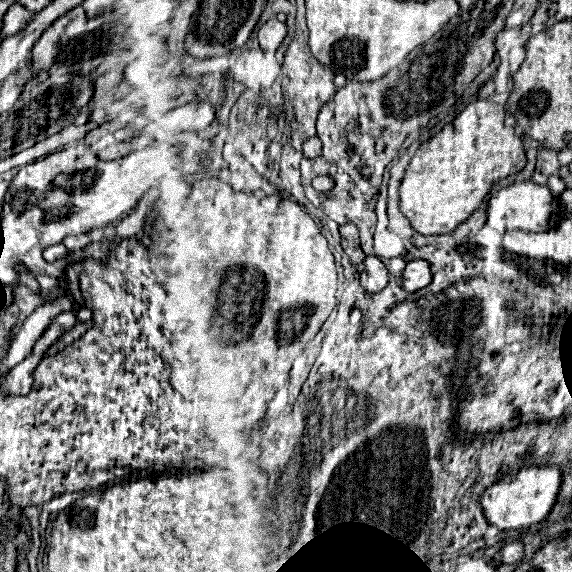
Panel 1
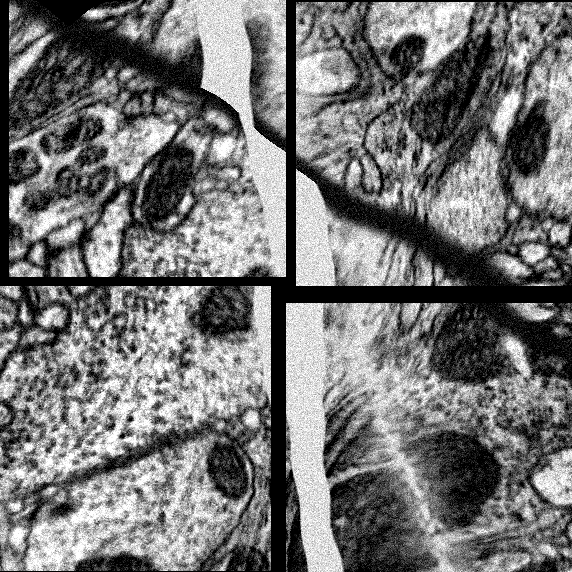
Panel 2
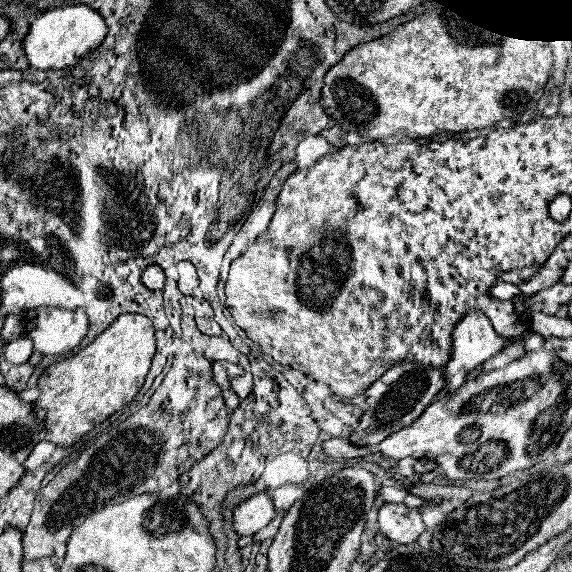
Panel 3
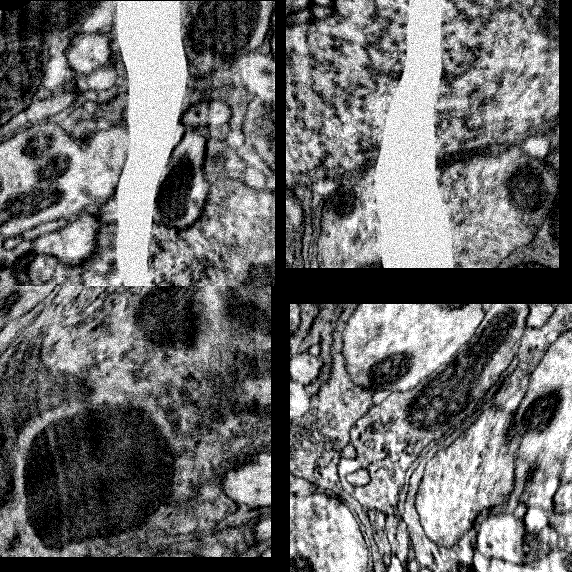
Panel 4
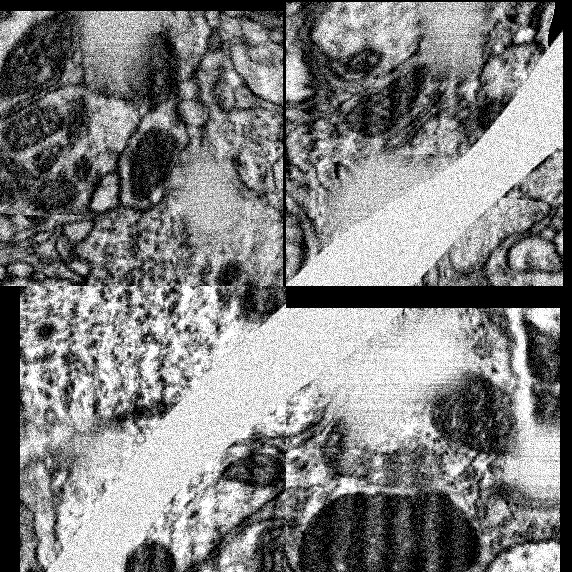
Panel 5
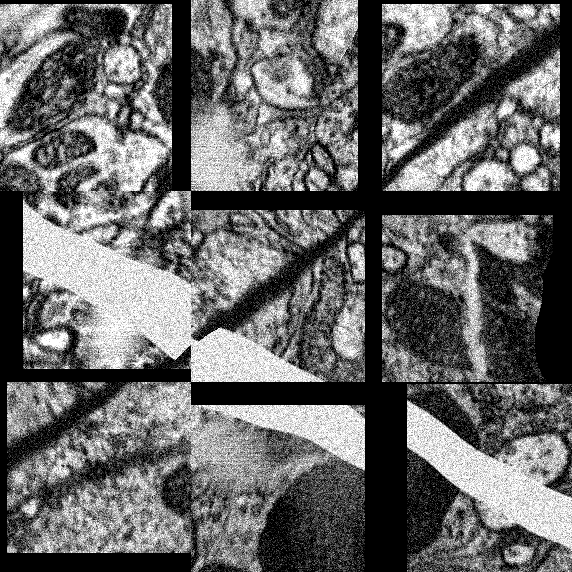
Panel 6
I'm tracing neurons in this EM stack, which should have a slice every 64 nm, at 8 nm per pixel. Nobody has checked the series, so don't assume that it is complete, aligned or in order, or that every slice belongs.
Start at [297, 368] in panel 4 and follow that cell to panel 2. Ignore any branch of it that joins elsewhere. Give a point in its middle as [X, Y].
[327, 73]

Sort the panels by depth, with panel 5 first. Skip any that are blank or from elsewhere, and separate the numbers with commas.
5, 6, 2, 3, 4, 1

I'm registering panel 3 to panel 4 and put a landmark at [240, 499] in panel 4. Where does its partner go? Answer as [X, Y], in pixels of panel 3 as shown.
[84, 18]

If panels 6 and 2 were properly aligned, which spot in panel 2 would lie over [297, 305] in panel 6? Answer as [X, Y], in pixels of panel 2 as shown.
[334, 397]

